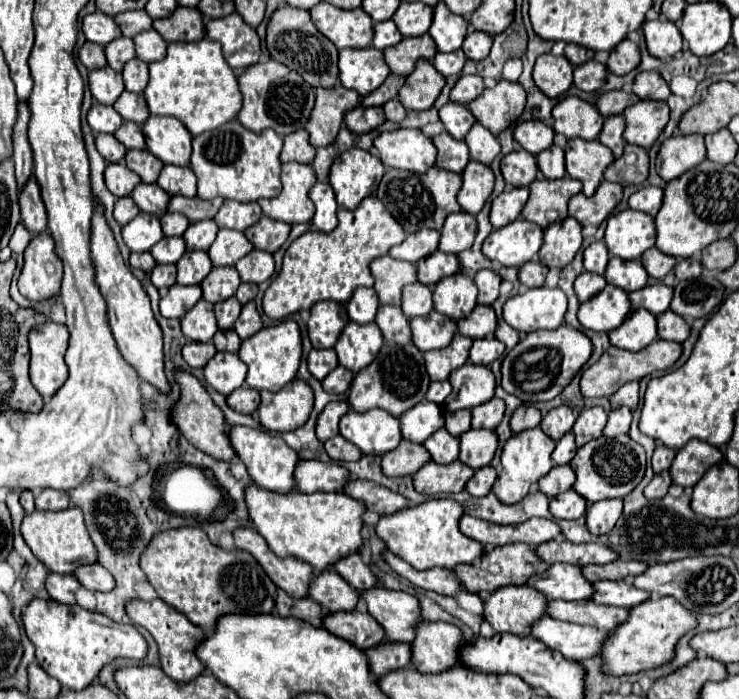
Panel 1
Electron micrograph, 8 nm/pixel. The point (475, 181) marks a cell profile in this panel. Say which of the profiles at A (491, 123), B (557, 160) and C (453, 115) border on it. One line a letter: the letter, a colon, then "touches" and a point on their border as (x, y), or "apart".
A: apart
B: apart
C: apart

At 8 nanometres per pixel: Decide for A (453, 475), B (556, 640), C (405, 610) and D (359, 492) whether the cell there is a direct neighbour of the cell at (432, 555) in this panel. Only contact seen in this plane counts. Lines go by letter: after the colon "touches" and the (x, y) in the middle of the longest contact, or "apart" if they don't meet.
A: touches (439, 496)
B: apart
C: apart
D: touches (394, 512)

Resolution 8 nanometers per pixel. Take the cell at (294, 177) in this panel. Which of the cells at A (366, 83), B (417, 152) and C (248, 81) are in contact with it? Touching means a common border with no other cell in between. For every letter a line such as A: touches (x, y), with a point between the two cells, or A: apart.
A: apart
B: apart
C: apart

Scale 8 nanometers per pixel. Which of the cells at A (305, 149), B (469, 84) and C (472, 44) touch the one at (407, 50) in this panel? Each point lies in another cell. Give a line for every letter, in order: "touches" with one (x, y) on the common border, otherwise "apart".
A: apart
B: apart
C: apart

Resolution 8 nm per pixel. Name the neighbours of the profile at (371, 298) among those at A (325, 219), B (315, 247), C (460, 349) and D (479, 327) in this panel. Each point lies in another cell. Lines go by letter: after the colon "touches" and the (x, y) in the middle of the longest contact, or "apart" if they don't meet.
A: apart
B: touches (355, 289)
C: apart
D: apart

